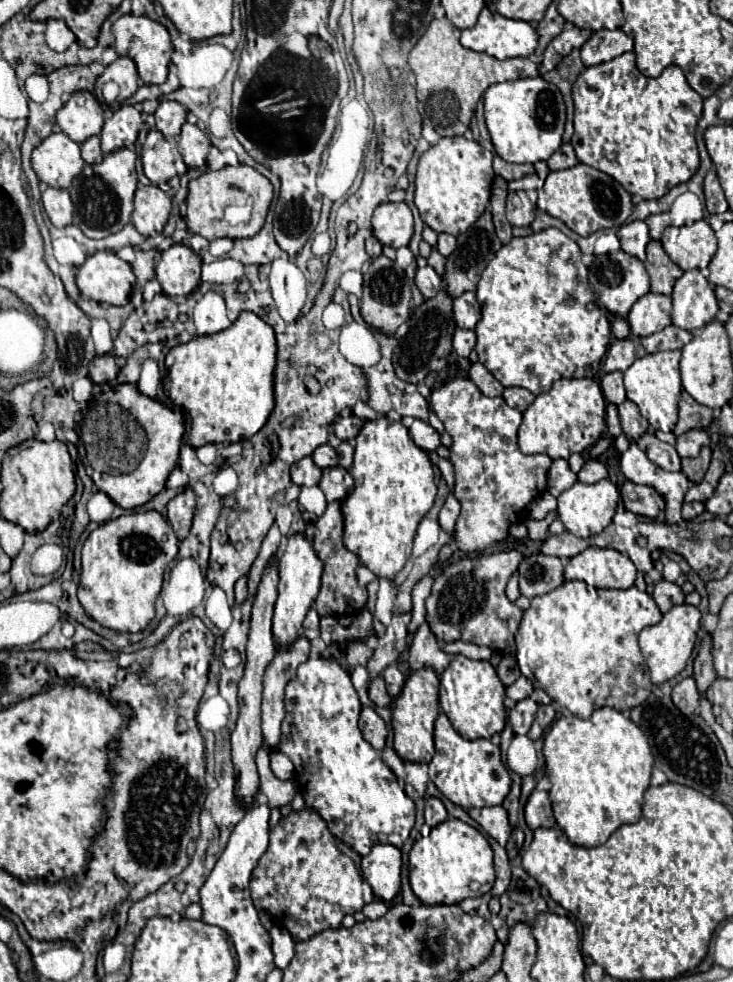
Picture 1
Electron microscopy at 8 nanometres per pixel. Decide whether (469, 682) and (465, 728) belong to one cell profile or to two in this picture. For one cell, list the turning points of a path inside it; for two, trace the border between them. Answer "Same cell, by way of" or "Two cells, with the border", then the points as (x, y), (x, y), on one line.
Same cell, by way of (459, 685), (462, 715)

